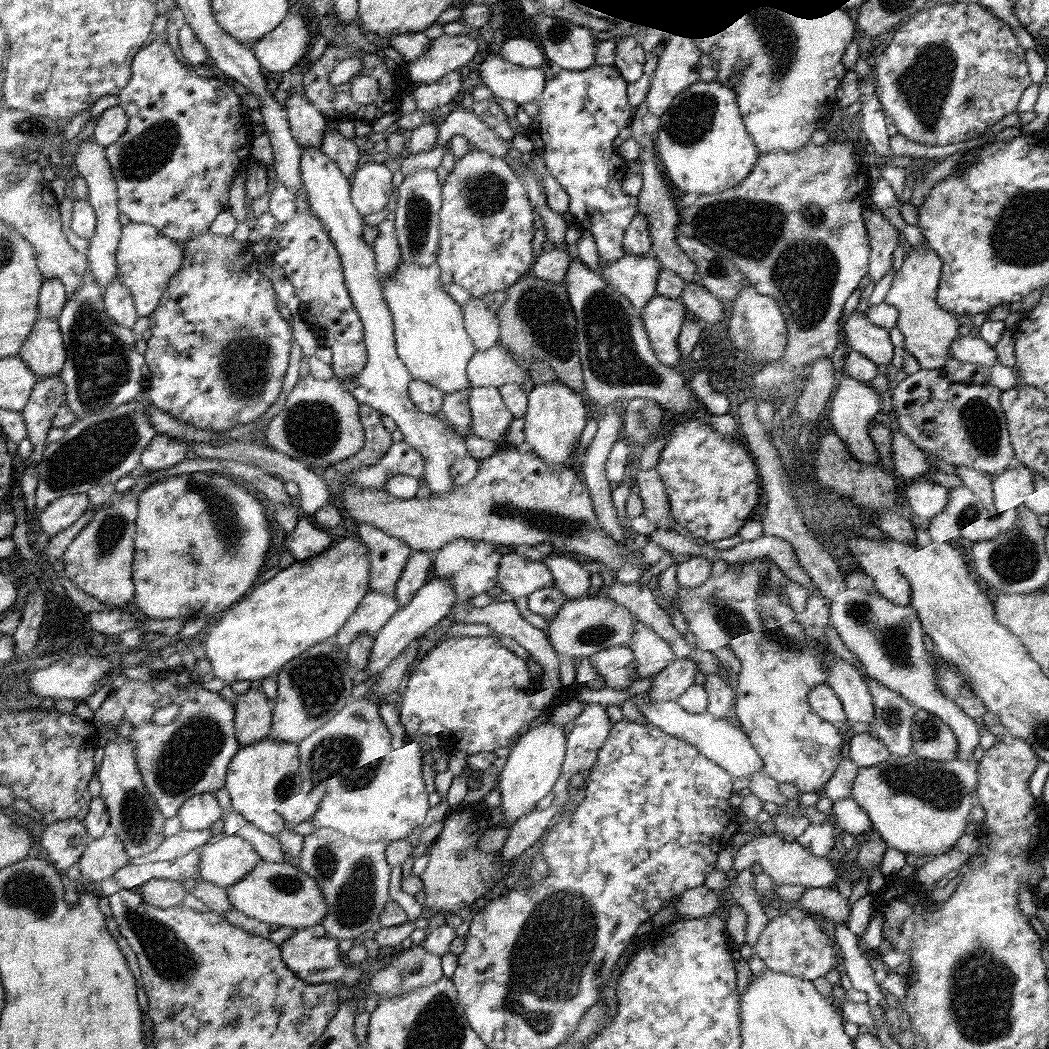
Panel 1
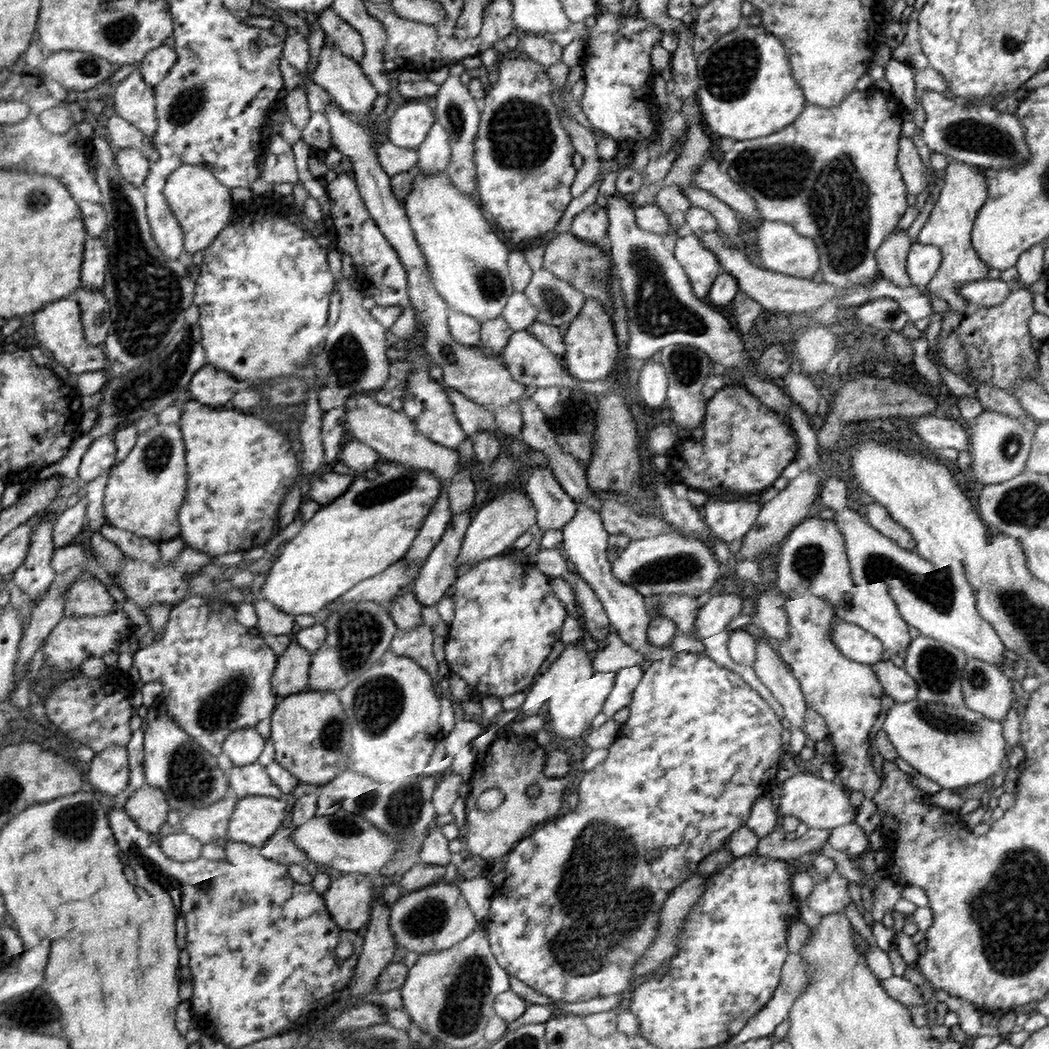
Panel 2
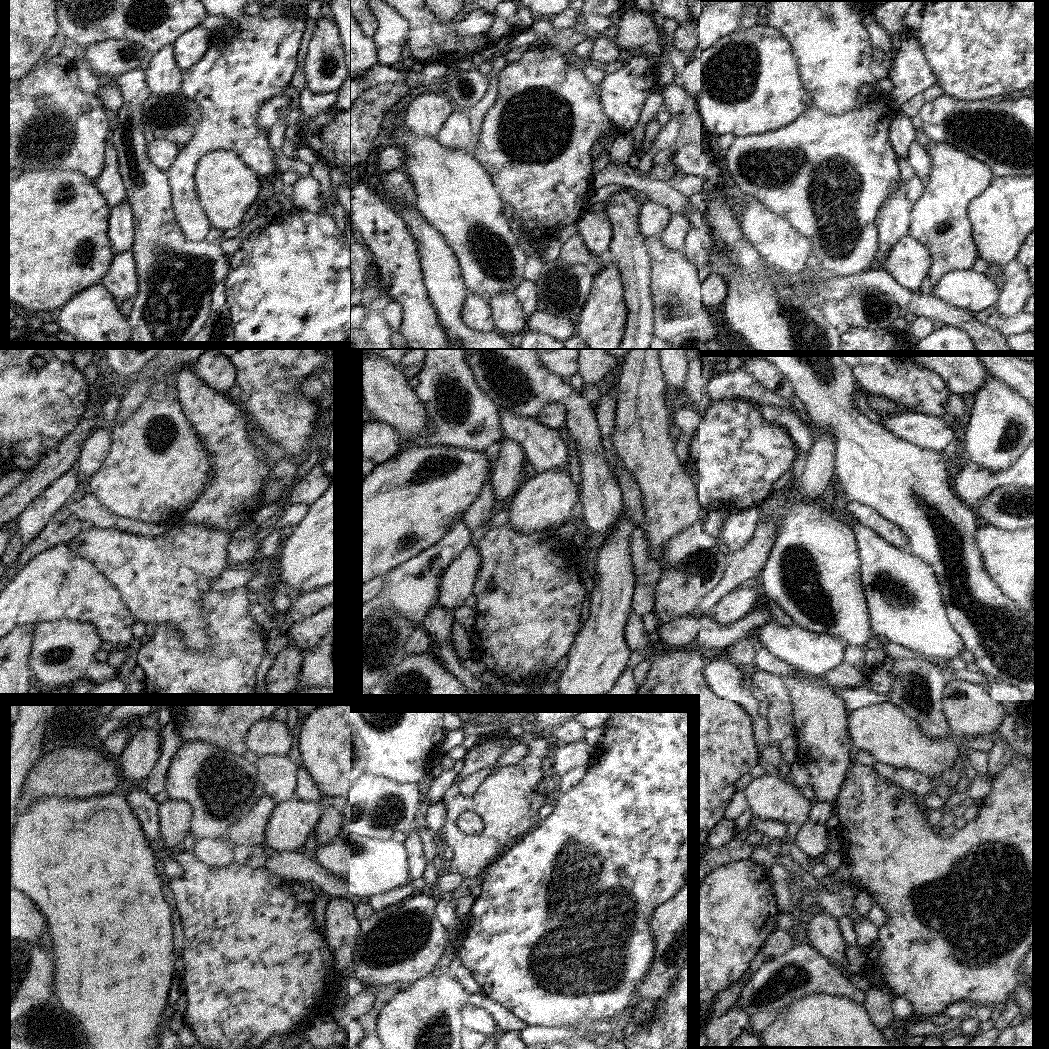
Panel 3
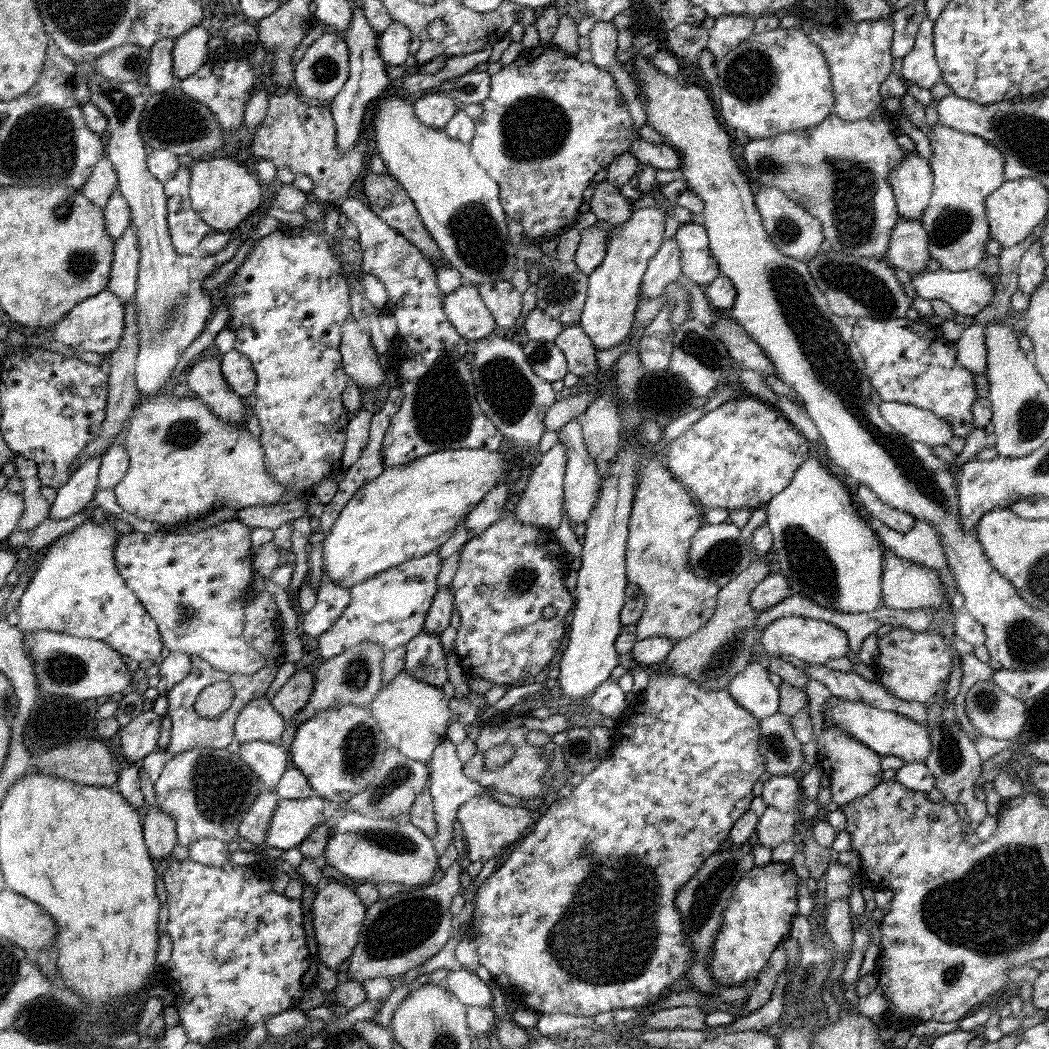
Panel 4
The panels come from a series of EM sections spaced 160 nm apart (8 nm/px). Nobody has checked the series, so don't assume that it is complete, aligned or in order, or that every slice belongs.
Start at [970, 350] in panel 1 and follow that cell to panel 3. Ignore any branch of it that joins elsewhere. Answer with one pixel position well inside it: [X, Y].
[969, 290]

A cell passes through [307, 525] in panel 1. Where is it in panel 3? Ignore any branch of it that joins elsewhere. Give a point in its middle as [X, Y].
[315, 485]

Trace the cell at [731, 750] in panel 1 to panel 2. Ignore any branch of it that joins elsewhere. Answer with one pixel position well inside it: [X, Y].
[586, 540]

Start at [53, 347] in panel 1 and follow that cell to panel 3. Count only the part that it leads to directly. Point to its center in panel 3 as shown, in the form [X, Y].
[121, 222]

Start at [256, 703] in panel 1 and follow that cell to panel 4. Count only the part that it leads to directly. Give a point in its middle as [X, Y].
[292, 698]

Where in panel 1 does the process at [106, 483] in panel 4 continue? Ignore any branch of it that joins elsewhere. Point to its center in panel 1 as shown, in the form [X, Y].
[58, 517]

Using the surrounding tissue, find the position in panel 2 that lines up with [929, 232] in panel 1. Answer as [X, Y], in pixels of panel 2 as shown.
[970, 173]

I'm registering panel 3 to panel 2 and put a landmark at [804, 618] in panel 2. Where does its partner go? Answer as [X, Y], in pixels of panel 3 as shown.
[775, 629]

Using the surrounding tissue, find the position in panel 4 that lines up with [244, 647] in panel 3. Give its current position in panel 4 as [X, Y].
[261, 654]

